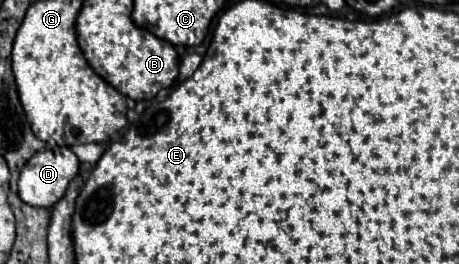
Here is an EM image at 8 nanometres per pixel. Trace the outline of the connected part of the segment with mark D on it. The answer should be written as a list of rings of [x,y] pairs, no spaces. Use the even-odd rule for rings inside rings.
[[[69,146],[37,152],[21,170],[19,198],[25,204],[31,204],[35,208],[51,208],[51,206],[55,206],[55,202],[59,202],[59,198],[63,198],[63,194],[67,192],[67,186],[71,184],[75,174],[79,174],[79,158],[75,156],[75,152]]]

